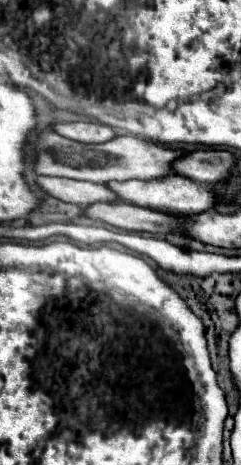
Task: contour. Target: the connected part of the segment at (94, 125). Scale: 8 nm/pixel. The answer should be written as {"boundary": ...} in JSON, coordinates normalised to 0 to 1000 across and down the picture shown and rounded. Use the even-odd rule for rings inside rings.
{"boundary":[[[299,262],[299,267],[241,267],[232,284],[315,301],[315,305],[357,305],[357,310],[415,310],[448,305],[481,292],[473,275],[407,262]]]}

